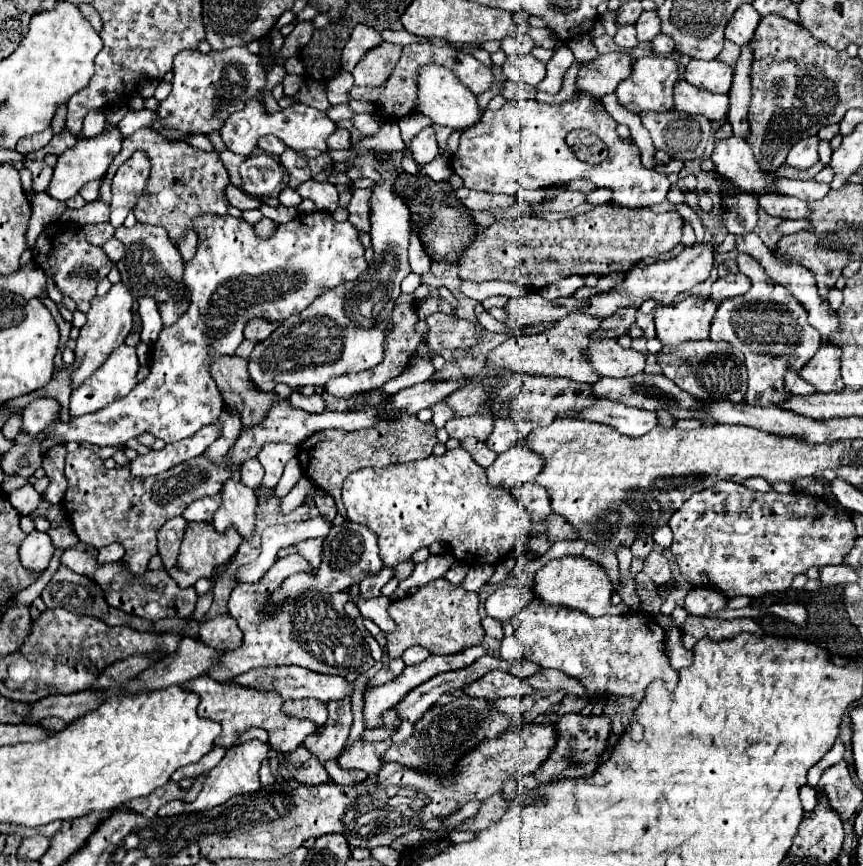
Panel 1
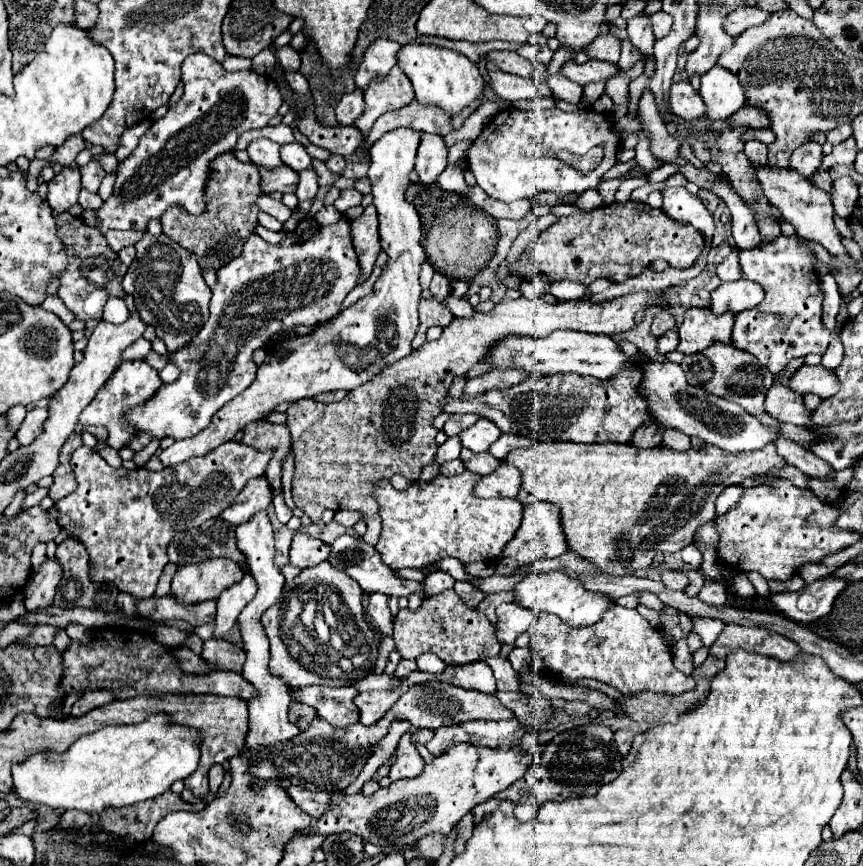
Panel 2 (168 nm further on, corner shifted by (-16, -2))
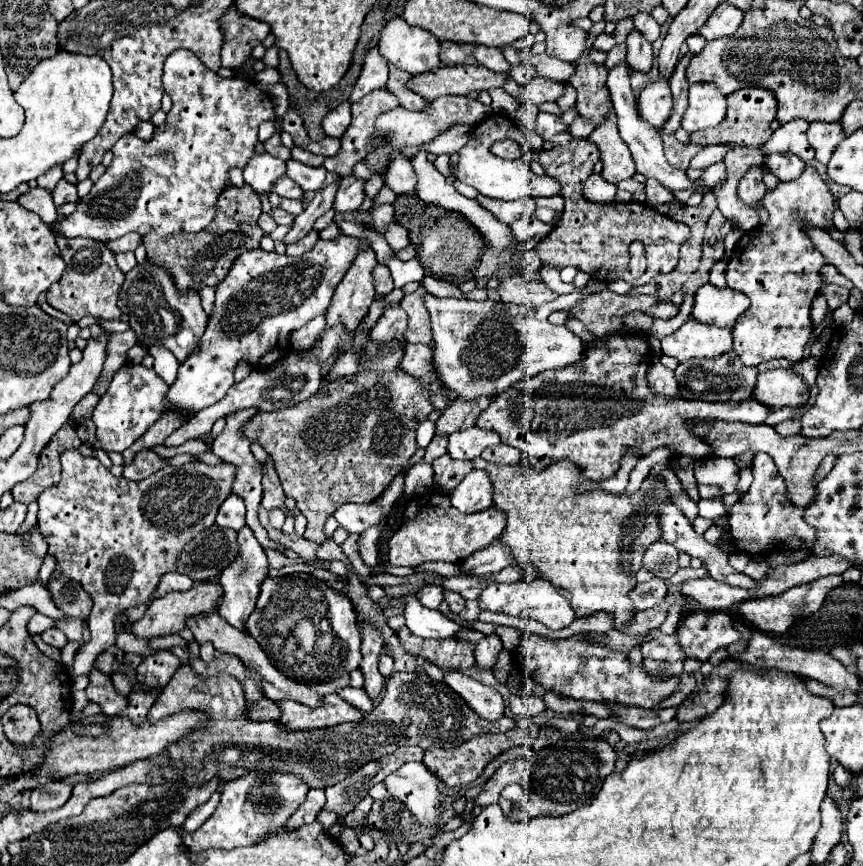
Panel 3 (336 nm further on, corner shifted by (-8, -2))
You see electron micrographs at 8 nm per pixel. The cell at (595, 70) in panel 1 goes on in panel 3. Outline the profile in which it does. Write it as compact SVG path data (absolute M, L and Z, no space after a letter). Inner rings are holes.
M520 51L522 63L530 65L538 71L540 77L552 79L552 81L566 81L568 75L572 75L572 63L550 57L550 55L536 55L534 51Z

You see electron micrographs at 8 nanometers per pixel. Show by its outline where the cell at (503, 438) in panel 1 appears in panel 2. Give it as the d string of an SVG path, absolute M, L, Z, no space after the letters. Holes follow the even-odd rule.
M502 433L500 439L488 449L496 459L504 459L512 449L516 449L516 435L514 433Z

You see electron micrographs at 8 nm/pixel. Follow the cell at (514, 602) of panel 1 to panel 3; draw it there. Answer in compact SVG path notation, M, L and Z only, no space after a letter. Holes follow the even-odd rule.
M486 635L482 637L482 641L476 645L474 649L474 659L476 659L476 667L484 669L484 671L492 671L496 661L498 661L498 653L502 651L502 641L498 635Z

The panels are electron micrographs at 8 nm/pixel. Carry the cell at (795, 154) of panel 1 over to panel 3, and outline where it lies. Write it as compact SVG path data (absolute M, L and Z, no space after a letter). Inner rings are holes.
M772 153L766 155L764 167L768 171L772 171L780 181L792 181L796 177L800 177L800 173L804 171L804 161L792 153Z

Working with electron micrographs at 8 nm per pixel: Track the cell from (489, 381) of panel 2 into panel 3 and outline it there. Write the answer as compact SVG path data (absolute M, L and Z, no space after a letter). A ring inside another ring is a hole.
M456 399L448 411L440 415L436 421L436 435L452 435L454 431L464 431L468 427L476 425L478 415L488 407L490 399L476 399L476 403L464 403L462 399Z

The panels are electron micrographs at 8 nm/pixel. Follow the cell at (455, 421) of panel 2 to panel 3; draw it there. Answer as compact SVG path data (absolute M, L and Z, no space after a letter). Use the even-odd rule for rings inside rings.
M442 435L442 437L434 437L434 439L430 441L430 445L426 447L424 461L426 461L426 463L432 463L434 459L442 457L442 455L446 453L446 447L448 447L448 439L444 439L444 435Z

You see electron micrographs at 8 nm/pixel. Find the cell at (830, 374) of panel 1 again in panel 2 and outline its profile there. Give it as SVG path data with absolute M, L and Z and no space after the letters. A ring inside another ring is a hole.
M802 365L792 381L790 381L790 389L800 393L800 395L806 395L806 393L814 393L822 399L828 399L832 395L838 393L840 389L840 381L836 377L836 373L832 369L826 369L822 365Z

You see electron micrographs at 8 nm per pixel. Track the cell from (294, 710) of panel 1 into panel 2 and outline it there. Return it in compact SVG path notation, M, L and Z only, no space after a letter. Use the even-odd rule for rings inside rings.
M296 701L292 703L288 715L290 715L290 719L294 719L294 723L298 725L300 731L304 731L306 727L310 727L310 723L318 717L318 713L312 707L308 707L304 703L296 703Z

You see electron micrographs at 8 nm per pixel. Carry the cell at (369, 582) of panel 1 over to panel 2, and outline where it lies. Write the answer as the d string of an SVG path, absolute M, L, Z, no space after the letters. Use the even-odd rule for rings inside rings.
M372 593L370 595L370 603L366 613L370 615L370 619L380 627L382 635L392 635L392 615L388 609L388 595L380 595L380 593Z

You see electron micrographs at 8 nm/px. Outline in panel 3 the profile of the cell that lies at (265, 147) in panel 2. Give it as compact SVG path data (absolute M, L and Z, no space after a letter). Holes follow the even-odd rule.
M268 153L254 155L248 161L248 167L244 167L244 179L258 197L268 195L276 179L282 179L284 175L286 175L286 163Z

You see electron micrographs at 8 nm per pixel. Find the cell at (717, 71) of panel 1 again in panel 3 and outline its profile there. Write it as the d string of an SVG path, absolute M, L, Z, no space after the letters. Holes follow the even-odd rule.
M708 83L690 85L688 109L682 115L682 127L688 133L694 133L706 127L716 127L724 119L724 111L726 111L726 97L720 95L716 87Z

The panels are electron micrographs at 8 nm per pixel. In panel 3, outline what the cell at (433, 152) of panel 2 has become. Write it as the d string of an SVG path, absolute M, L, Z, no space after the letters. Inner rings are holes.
M396 157L390 163L390 171L392 175L382 175L384 185L388 185L396 195L412 195L414 193L414 183L416 183L416 175L412 171L412 163L406 157Z

